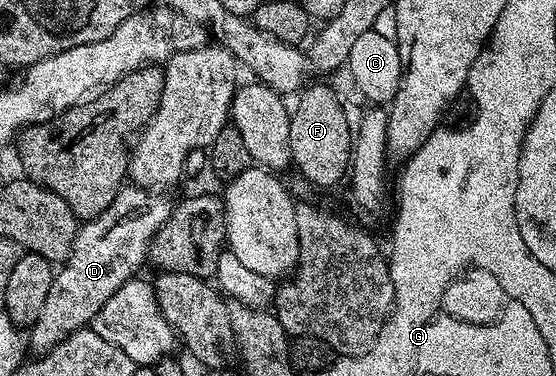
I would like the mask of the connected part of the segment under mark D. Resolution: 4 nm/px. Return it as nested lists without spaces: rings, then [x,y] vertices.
[[[124,186],[112,198],[112,206],[79,227],[70,257],[54,273],[54,281],[34,324],[28,328],[28,348],[34,354],[50,352],[72,332],[79,332],[93,321],[94,315],[108,302],[124,282],[135,279],[148,260],[150,243],[170,217],[172,200],[162,190]]]

